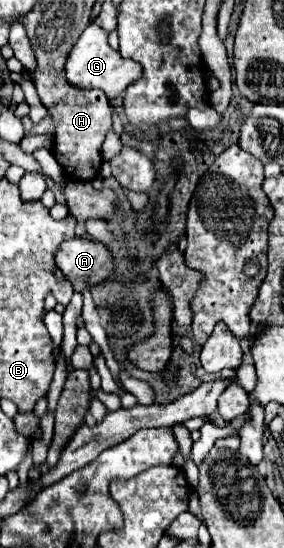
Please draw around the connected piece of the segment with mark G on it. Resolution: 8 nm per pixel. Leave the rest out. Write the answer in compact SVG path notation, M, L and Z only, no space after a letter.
M91 22L85 28L85 32L79 36L77 44L73 46L73 52L69 54L65 70L67 70L69 82L73 82L79 88L99 88L107 94L107 98L119 96L131 82L141 78L141 72L143 72L139 62L121 58L121 54L109 46L107 34L97 22Z

